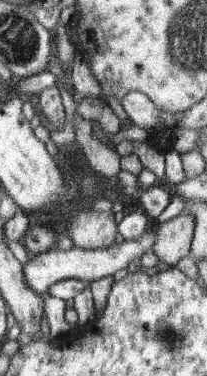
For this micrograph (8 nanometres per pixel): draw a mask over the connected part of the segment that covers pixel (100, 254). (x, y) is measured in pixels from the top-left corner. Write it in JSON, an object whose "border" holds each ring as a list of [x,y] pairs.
{"border":[[[147,230],[137,240],[125,240],[124,243],[105,249],[79,249],[74,247],[69,251],[64,251],[56,247],[47,252],[30,256],[28,263],[24,265],[26,283],[28,283],[29,288],[42,295],[46,295],[54,284],[64,280],[77,279],[89,284],[93,280],[102,279],[107,275],[114,275],[117,271],[127,268],[132,260],[138,263],[141,261],[143,252],[149,248],[152,249],[155,244],[156,231]]]}

